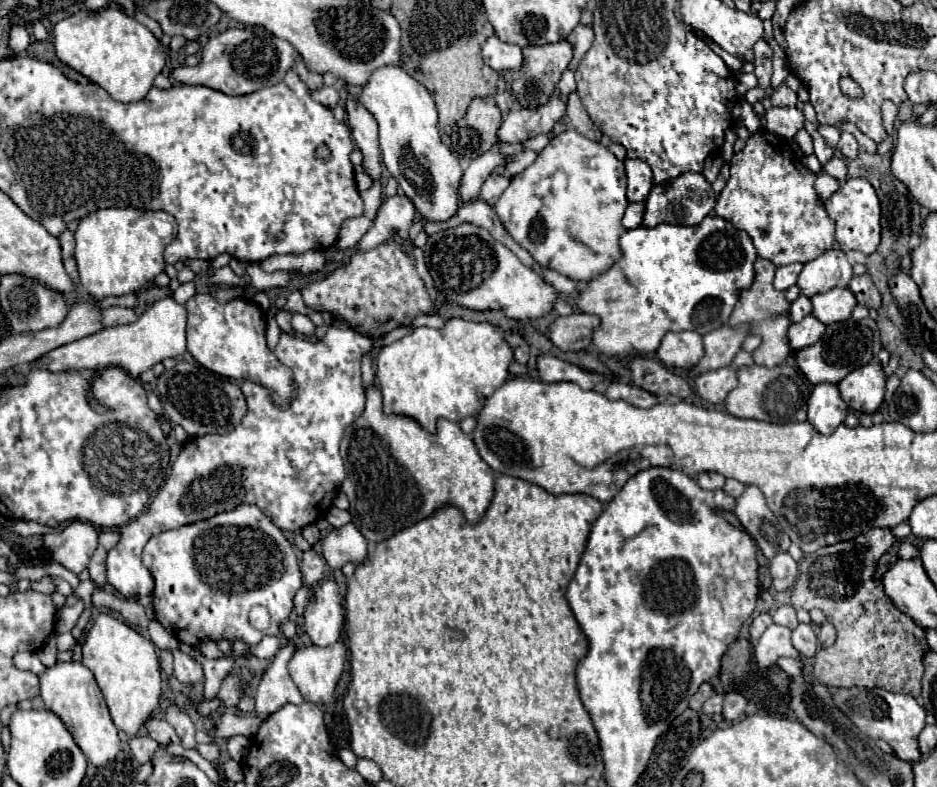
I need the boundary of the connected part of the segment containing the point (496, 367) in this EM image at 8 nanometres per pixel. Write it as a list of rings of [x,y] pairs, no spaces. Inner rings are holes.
[[[463,318],[447,320],[441,330],[415,328],[413,334],[397,340],[391,346],[383,346],[377,358],[377,382],[383,394],[385,414],[397,414],[417,420],[421,428],[435,434],[439,418],[461,422],[467,416],[475,416],[483,408],[483,400],[489,398],[509,376],[509,364],[513,362],[513,348],[505,342],[505,334],[487,322],[467,322]]]

